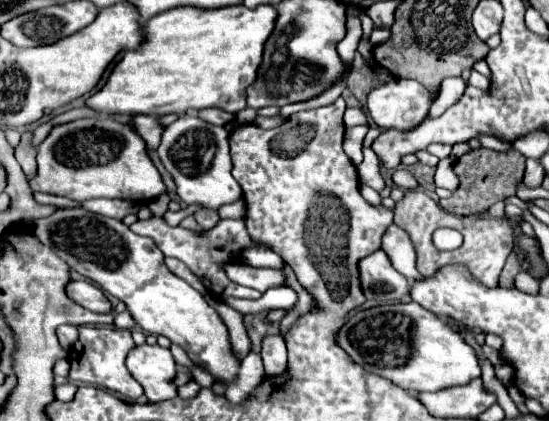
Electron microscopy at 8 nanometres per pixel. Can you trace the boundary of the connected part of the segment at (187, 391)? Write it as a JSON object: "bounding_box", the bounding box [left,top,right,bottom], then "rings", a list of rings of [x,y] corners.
{"bounding_box":[178,379,201,399],"rings":[[[192,379],[185,385],[178,388],[178,396],[183,399],[190,399],[195,397],[200,389],[201,387],[199,384]]]}

